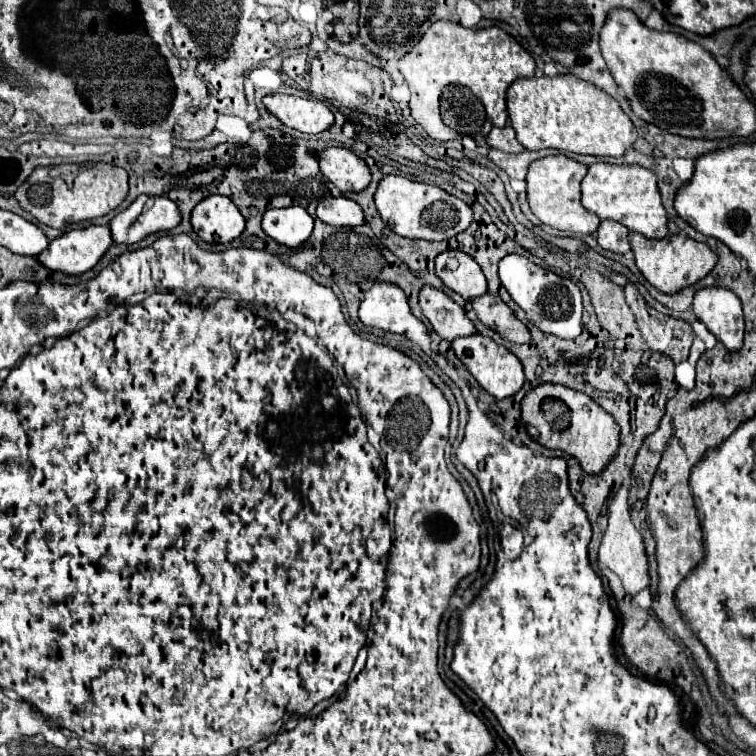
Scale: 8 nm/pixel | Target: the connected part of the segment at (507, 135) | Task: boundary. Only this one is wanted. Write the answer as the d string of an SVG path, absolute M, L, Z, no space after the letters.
M510 125L502 127L502 129L492 129L488 135L486 135L486 143L494 149L500 149L500 151L506 151L506 153L520 153L524 151L524 147L518 143L516 139L516 133Z

